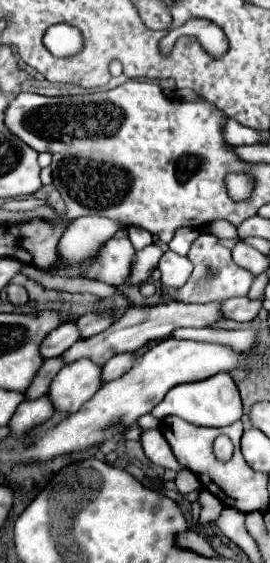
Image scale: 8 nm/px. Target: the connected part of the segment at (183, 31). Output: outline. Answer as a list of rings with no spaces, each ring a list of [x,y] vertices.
[[[188,20],[176,28],[178,36],[190,36],[202,44],[212,58],[222,58],[228,52],[228,38],[220,26],[208,20]]]

